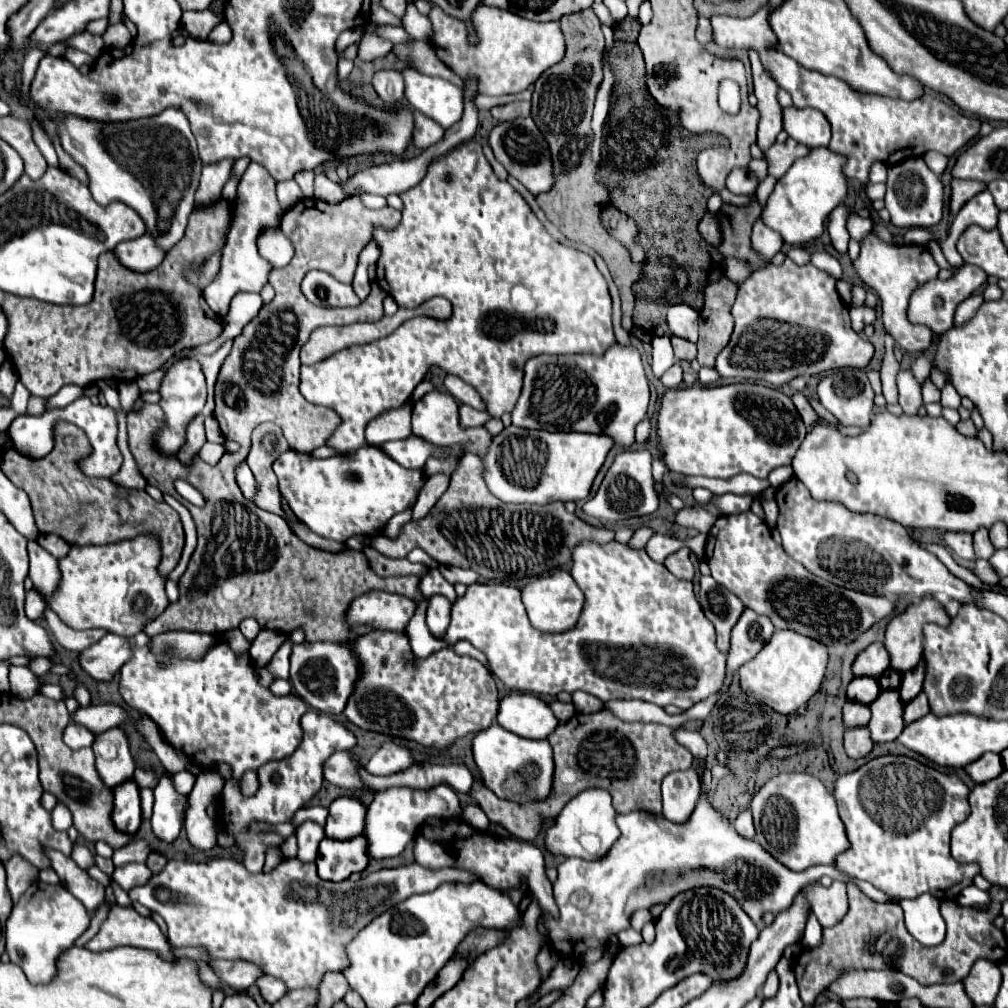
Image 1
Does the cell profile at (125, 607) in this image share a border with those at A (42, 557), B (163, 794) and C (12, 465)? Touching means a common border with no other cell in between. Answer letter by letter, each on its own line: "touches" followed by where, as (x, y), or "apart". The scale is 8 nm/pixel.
A: touches (58, 581)
B: apart
C: touches (129, 539)

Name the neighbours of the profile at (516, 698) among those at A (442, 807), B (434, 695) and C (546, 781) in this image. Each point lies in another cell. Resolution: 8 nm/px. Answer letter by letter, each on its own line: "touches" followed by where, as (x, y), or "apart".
A: apart
B: touches (498, 706)
C: touches (517, 733)

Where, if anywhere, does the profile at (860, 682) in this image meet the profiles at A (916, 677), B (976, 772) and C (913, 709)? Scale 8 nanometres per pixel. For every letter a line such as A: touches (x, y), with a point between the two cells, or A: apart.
A: apart
B: apart
C: apart

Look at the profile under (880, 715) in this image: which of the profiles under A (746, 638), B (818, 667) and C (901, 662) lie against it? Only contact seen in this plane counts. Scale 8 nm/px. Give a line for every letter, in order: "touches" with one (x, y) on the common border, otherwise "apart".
A: apart
B: apart
C: apart

